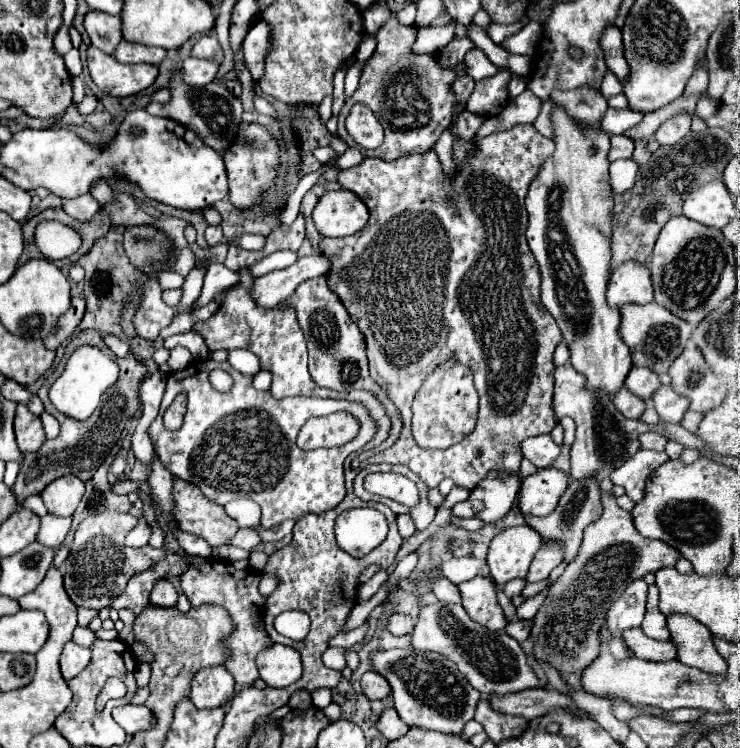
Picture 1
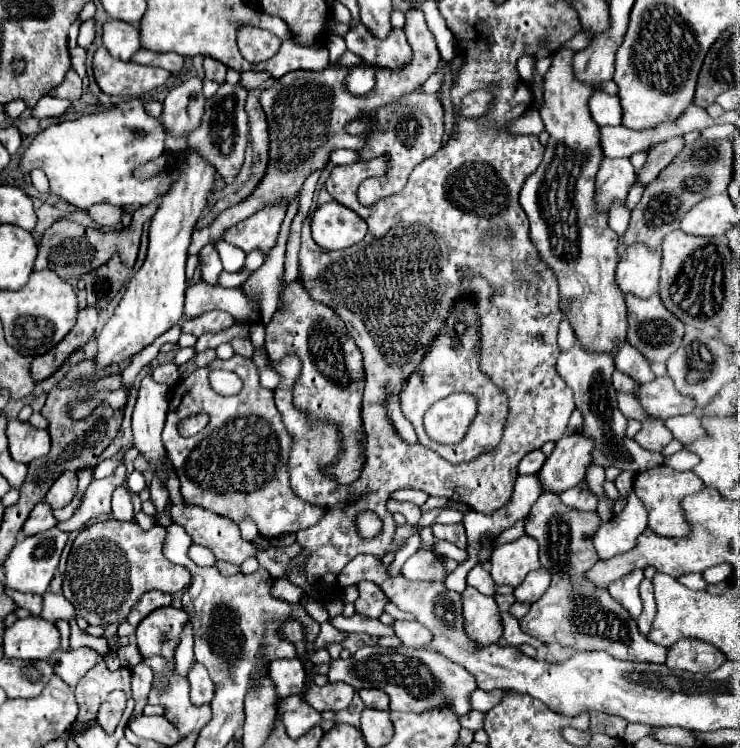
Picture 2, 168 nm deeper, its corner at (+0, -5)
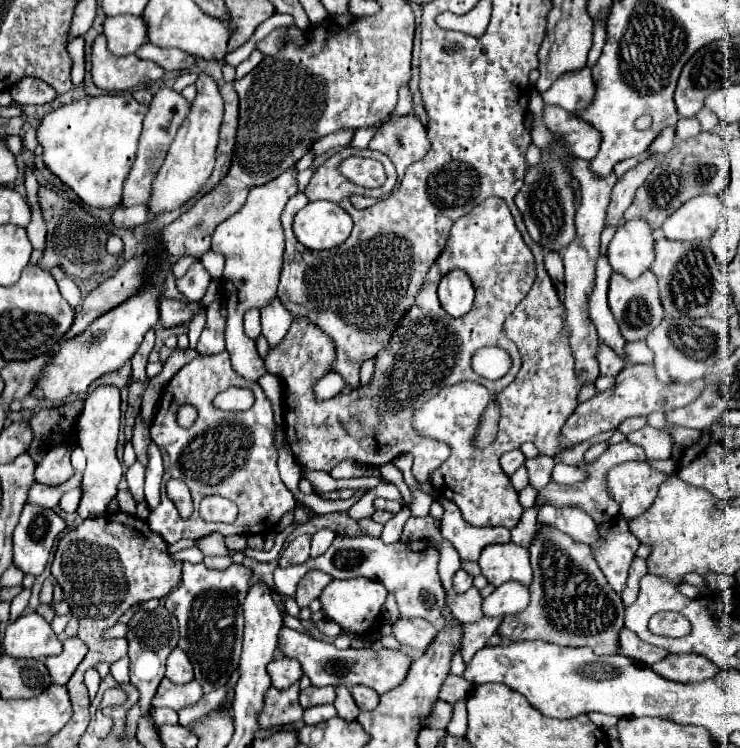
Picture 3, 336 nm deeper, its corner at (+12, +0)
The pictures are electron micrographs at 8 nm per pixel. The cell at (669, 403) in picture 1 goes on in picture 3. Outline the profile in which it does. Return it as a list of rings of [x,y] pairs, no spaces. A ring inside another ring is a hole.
[[[632,364],[626,366],[618,376],[616,384],[612,390],[606,390],[602,394],[596,394],[588,402],[580,404],[574,414],[566,420],[562,432],[560,432],[560,450],[574,448],[576,444],[594,438],[600,432],[614,430],[618,428],[620,422],[632,416],[648,416],[652,412],[670,412],[674,408],[690,404],[704,388],[704,380],[692,382],[692,384],[662,384],[656,374],[652,364]]]

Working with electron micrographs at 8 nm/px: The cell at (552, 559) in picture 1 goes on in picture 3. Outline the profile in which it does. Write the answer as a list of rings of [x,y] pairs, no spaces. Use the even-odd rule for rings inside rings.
[[[504,582],[488,598],[484,598],[482,610],[486,616],[506,616],[518,614],[530,604],[530,588],[524,584]]]

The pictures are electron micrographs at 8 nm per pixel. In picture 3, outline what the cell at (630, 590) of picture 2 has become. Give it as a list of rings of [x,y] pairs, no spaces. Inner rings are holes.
[[[624,516],[598,526],[598,540],[592,544],[592,552],[616,594],[622,594],[626,588],[628,568],[636,556],[638,546],[640,542],[628,530],[628,520]]]

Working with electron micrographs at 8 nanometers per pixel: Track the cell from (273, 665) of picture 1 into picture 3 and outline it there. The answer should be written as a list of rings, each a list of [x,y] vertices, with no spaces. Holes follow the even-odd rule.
[[[292,658],[272,660],[266,670],[268,670],[270,678],[272,678],[272,686],[278,688],[278,690],[290,688],[302,676],[300,662],[298,660],[292,660]]]

